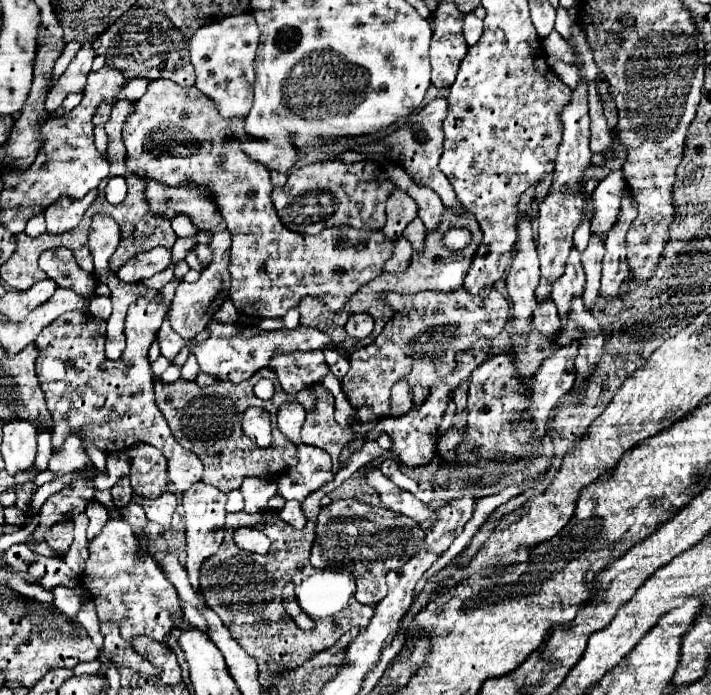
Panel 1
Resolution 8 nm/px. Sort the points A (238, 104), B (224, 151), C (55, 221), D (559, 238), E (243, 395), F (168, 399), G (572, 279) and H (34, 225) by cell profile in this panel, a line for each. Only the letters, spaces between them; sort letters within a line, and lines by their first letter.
A
B
C
D
E F
G
H

